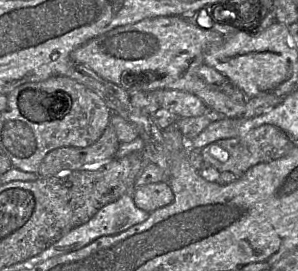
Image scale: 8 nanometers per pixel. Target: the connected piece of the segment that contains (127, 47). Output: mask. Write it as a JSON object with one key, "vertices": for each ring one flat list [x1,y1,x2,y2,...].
{"vertices":[[160,16,114,28,76,48,70,58,129,92,180,90,198,96,208,109,227,118,240,118,246,103,235,102,223,91,211,89,197,75,206,52,222,45,225,39,219,32,199,27,190,18]]}

